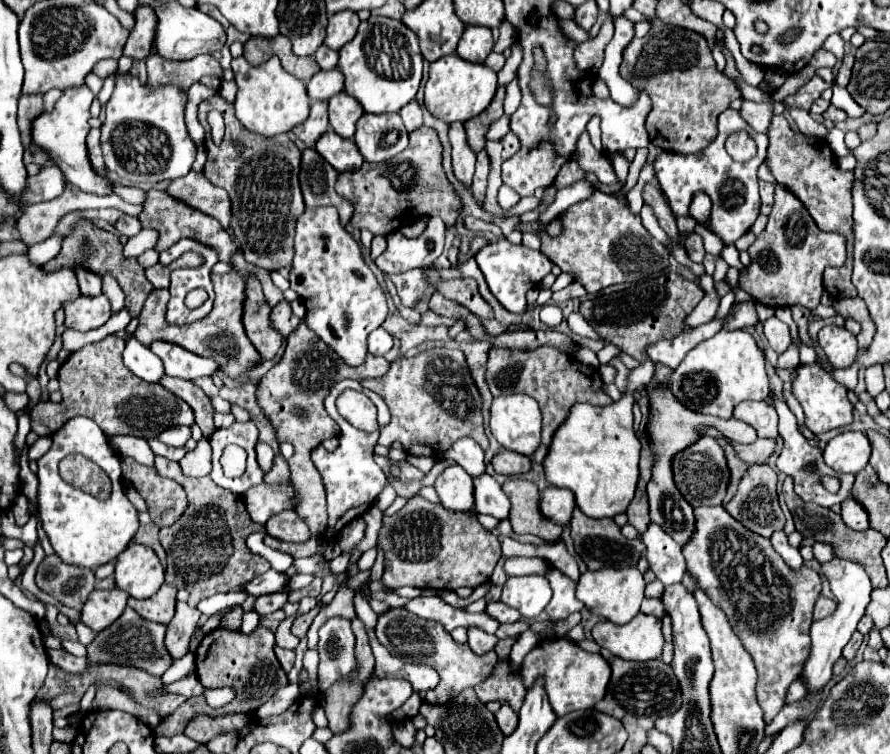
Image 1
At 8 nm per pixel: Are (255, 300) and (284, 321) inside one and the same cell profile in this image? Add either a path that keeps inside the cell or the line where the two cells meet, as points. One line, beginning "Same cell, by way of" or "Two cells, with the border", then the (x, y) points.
Two cells, with the border (272, 309), (270, 315), (270, 323), (272, 329), (277, 330), (277, 332), (279, 332), (279, 334), (281, 334), (281, 336), (284, 339)

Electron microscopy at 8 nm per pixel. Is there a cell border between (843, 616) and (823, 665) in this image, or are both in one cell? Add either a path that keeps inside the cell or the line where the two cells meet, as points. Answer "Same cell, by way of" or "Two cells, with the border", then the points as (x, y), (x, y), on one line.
Same cell, by way of (833, 632), (822, 664)

